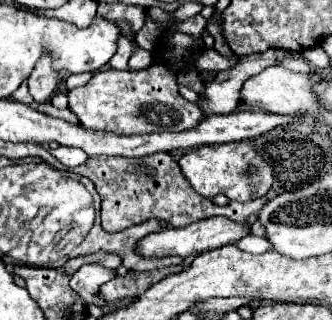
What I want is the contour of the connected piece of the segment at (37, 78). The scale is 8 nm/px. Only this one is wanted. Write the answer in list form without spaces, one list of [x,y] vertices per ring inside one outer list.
[[[45,56],[37,62],[33,74],[29,76],[27,86],[29,86],[29,94],[33,96],[33,100],[37,104],[45,104],[51,100],[55,86],[57,86],[57,72],[53,72],[49,56]]]

